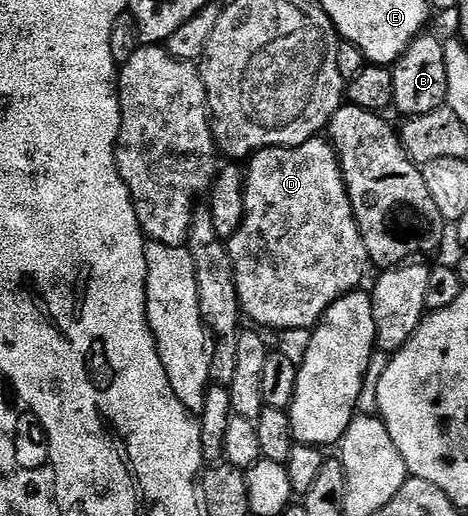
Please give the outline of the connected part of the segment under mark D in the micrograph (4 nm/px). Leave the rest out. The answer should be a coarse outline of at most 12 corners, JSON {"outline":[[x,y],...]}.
{"outline":[[328,140],[258,149],[241,311],[309,329],[371,262]]}

